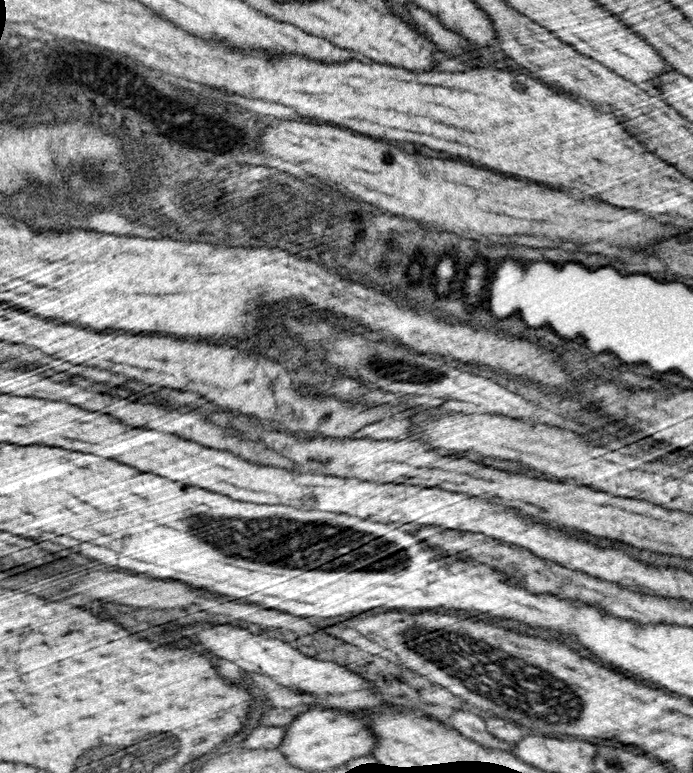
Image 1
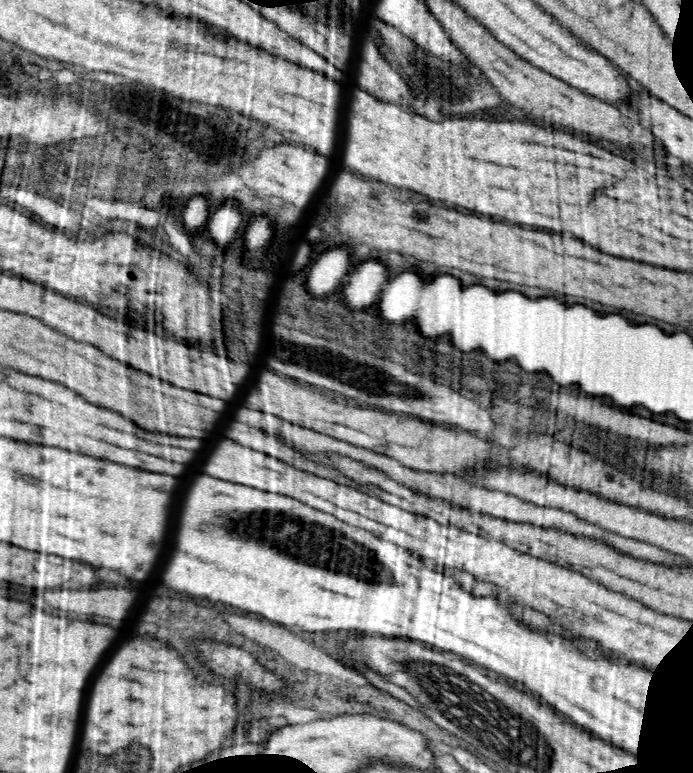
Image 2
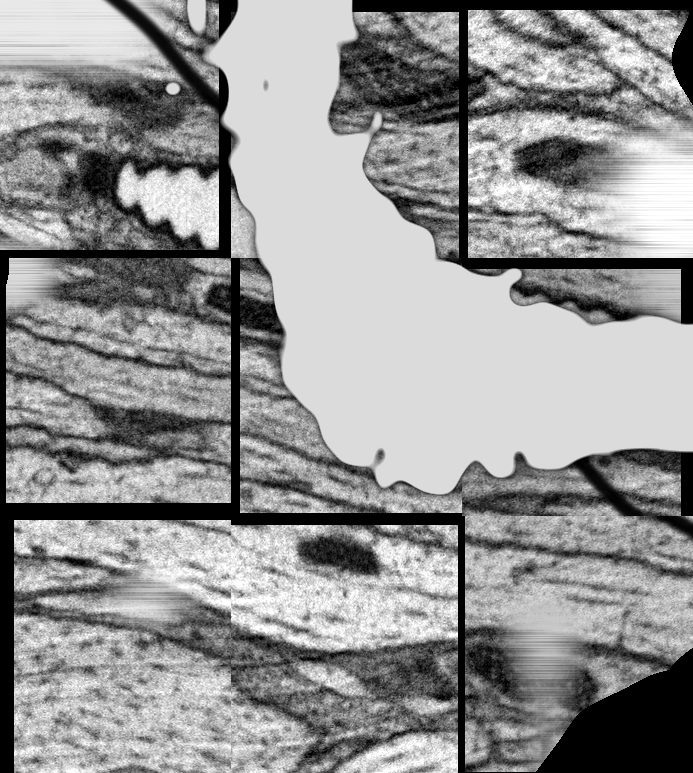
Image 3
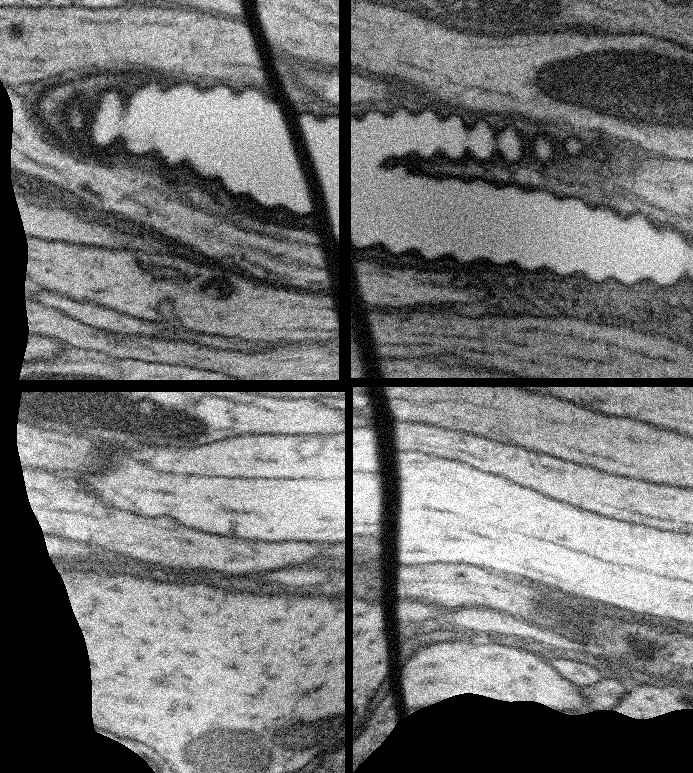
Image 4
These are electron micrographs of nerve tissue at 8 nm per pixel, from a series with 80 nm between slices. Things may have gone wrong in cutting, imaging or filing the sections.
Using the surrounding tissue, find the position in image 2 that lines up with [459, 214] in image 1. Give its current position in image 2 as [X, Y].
[459, 253]

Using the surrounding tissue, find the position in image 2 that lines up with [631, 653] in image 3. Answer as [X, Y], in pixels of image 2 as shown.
[595, 734]

